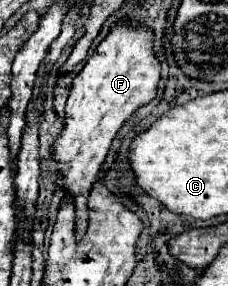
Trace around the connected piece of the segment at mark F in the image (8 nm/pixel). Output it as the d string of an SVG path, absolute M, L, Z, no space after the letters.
M118 20L72 82L66 102L66 126L54 142L54 158L58 162L58 174L62 174L62 188L70 196L74 196L76 202L78 240L82 240L82 236L86 234L90 218L90 188L100 174L110 144L122 124L138 108L146 106L150 100L156 98L160 72L162 66L154 52L154 32L144 24L134 24L132 20Z

